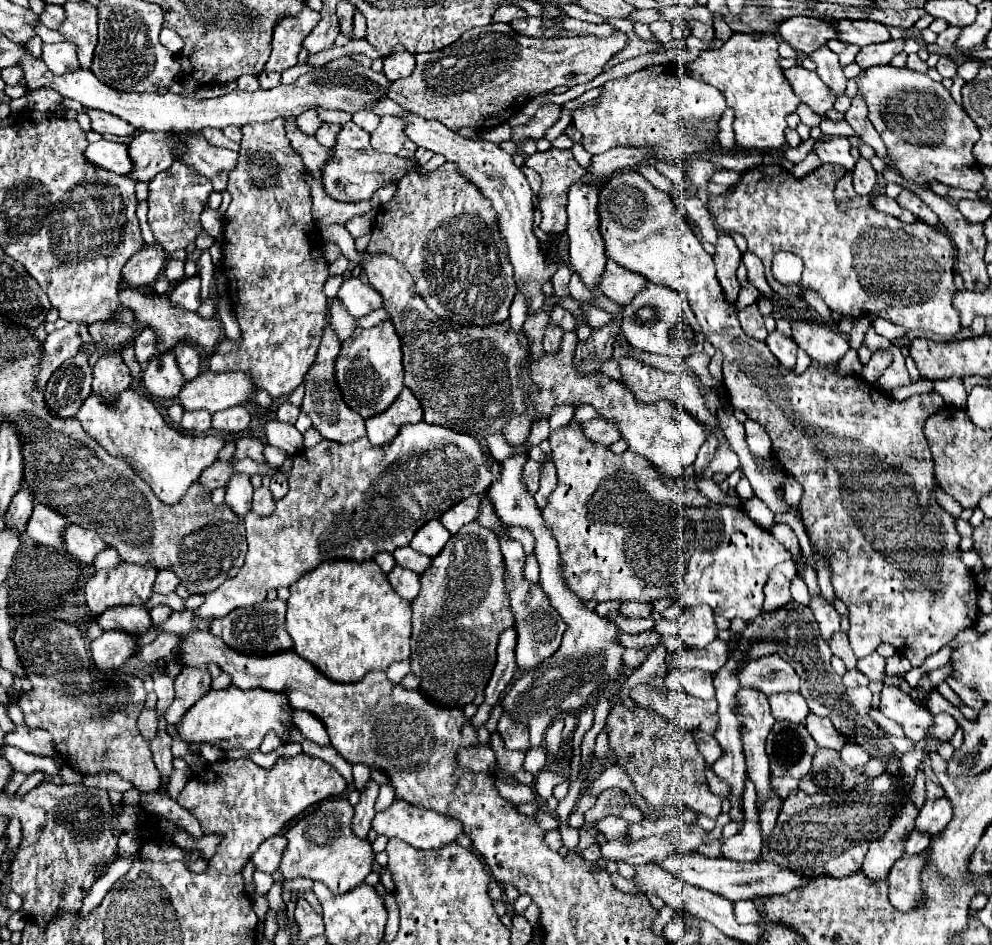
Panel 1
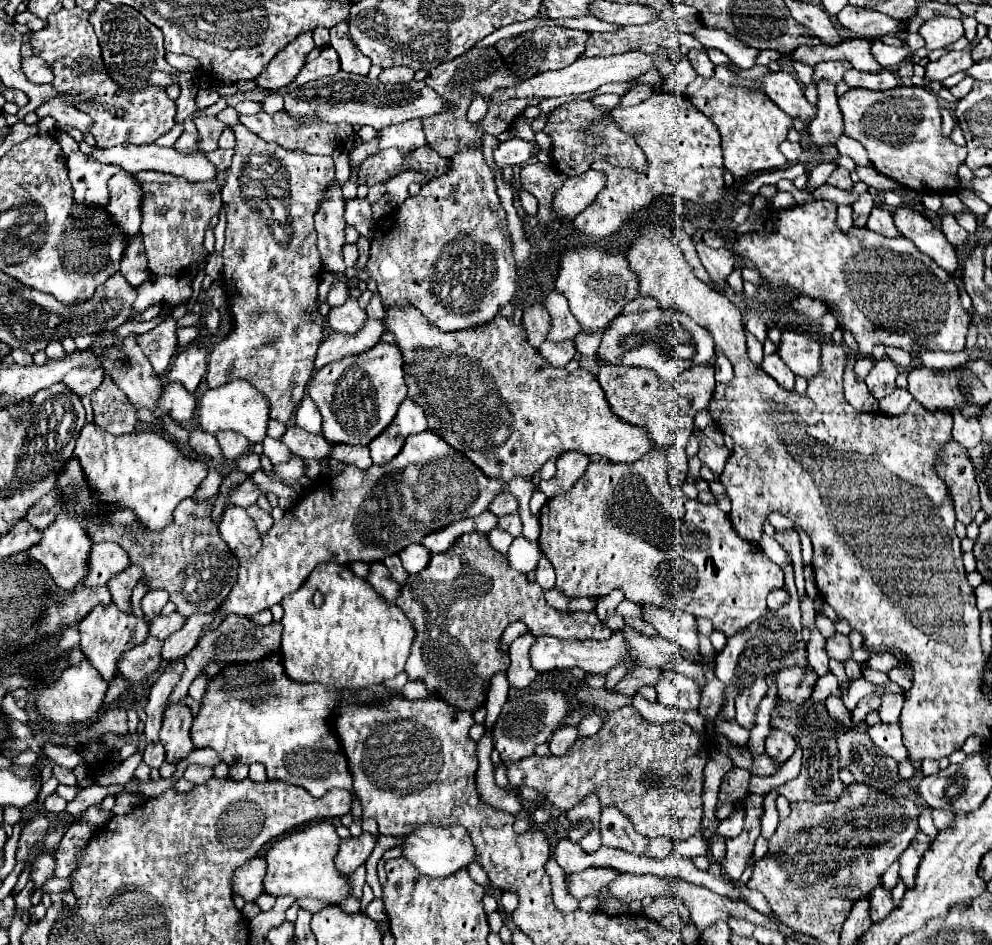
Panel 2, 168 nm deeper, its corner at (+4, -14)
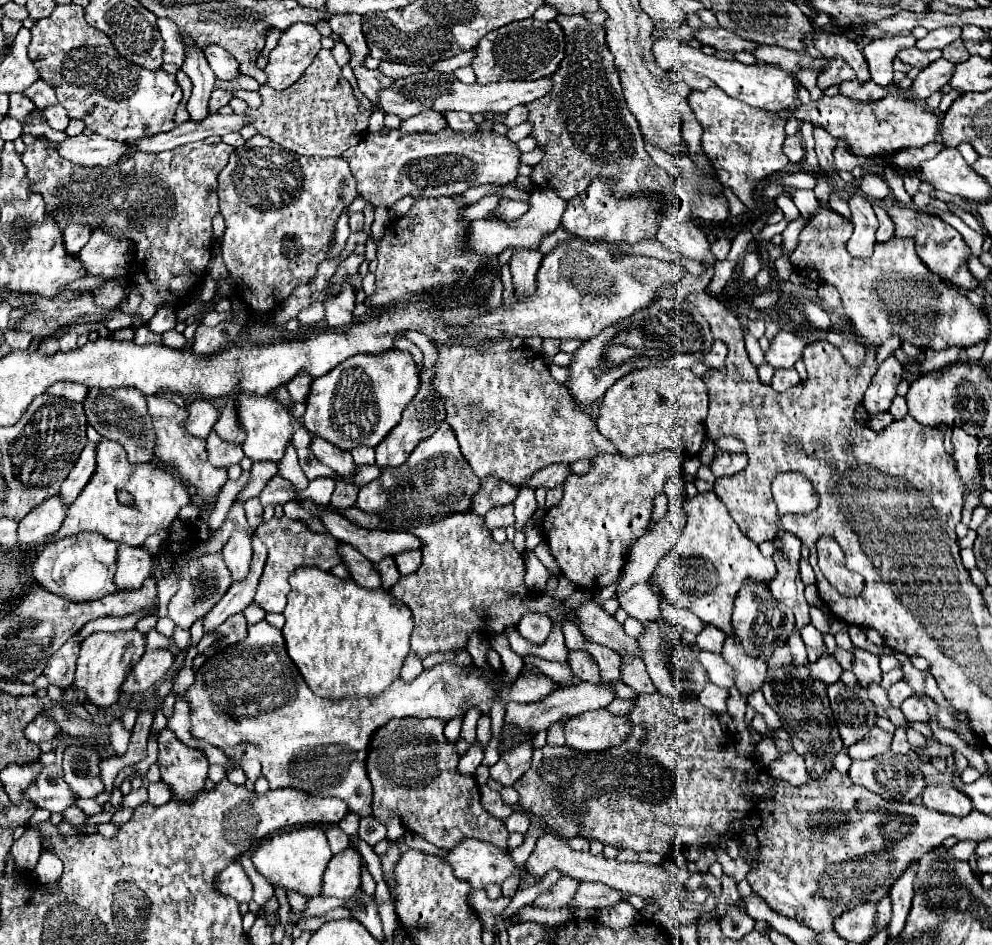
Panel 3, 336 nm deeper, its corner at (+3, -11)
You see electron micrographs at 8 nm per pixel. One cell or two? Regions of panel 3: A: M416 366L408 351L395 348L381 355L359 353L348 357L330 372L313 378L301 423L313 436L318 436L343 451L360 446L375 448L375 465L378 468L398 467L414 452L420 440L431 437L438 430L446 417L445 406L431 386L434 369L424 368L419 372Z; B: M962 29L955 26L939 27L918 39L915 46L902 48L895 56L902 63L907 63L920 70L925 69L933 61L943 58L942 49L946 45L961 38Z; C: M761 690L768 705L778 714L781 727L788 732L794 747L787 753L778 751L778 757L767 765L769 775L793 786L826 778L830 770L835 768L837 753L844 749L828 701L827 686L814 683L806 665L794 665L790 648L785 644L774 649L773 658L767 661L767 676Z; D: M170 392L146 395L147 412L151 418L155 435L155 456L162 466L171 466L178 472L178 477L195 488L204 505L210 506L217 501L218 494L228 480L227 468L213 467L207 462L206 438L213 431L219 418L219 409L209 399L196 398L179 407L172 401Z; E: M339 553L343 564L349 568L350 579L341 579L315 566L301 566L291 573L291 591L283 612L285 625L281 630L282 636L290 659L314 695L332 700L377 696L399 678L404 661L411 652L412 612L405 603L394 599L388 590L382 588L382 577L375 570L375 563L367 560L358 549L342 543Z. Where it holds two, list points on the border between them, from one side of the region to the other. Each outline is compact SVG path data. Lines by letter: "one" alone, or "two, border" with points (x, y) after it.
A: two, border (419, 372), (418, 390), (403, 409), (400, 420), (375, 447)
B: two, border (914, 46), (922, 50), (940, 50)
C: two, border (793, 749), (804, 759), (809, 781)
D: two, border (185, 407), (185, 429), (192, 435), (199, 436), (204, 440)
E: two, border (351, 578), (364, 588), (381, 588)

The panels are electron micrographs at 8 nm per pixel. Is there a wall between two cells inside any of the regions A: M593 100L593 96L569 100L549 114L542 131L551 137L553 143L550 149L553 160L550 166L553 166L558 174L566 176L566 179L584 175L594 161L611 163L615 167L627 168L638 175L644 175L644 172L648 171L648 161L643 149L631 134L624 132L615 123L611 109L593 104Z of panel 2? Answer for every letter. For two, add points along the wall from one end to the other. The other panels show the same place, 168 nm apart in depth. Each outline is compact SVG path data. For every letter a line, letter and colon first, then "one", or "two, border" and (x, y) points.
A: one

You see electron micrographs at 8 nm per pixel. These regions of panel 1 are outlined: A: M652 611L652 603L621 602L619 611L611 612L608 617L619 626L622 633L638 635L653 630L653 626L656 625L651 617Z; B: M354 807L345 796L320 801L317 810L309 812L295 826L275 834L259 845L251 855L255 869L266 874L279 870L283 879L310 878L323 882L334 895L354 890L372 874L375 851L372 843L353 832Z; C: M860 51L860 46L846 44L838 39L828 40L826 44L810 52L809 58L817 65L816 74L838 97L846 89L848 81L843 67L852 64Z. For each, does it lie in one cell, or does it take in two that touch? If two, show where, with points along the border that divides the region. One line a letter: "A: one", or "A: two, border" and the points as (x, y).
A: two, border (619, 610), (623, 616), (629, 618), (650, 617)
B: two, border (283, 832), (287, 843), (282, 851), (278, 869)
C: two, border (826, 43), (836, 55), (838, 63), (842, 67)

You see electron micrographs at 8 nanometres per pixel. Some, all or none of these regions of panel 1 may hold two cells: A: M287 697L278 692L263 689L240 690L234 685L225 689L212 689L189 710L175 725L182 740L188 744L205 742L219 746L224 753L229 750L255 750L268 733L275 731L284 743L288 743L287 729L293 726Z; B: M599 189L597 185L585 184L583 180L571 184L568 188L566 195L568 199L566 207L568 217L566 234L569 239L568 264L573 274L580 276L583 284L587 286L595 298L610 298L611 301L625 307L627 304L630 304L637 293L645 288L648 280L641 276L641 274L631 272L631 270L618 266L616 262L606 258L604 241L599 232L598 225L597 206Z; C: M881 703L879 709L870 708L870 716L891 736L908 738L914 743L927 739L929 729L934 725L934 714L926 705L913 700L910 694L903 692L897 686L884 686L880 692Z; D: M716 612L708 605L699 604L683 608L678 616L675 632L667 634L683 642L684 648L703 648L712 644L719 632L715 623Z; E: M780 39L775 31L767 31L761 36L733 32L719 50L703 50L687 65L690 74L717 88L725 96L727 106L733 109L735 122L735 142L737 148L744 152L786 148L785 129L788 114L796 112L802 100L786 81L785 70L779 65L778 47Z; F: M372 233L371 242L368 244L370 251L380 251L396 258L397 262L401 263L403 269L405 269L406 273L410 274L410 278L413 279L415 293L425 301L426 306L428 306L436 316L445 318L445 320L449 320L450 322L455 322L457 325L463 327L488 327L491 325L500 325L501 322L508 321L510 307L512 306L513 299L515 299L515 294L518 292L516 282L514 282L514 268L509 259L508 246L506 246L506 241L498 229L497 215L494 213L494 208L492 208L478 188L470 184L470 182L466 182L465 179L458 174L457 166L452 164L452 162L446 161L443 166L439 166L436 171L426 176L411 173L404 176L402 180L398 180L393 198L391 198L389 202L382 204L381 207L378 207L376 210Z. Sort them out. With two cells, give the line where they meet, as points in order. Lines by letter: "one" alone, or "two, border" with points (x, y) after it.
A: one
B: two, border (608, 259), (599, 280), (600, 290), (605, 296)
C: two, border (879, 708), (881, 712), (893, 719), (902, 728), (907, 737)
D: one
E: one
F: one

